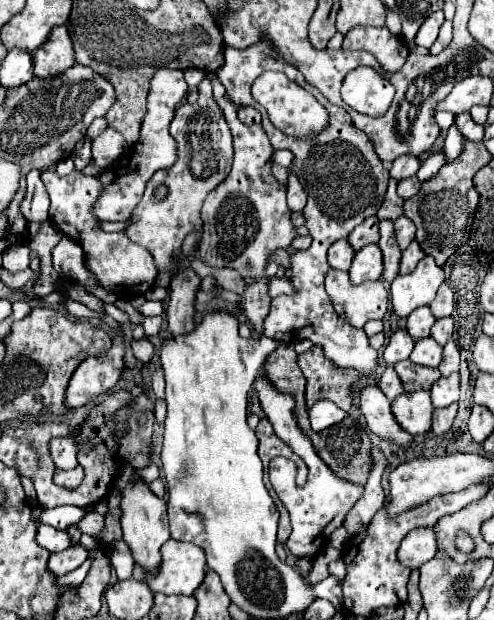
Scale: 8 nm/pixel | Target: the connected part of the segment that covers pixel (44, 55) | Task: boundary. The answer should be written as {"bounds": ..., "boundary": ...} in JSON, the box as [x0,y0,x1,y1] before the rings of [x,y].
{"bounds":[33,26,75,78],"boundary":[[[57,26],[51,32],[51,42],[33,54],[33,64],[39,78],[55,78],[75,64],[73,42],[67,26]]]}

